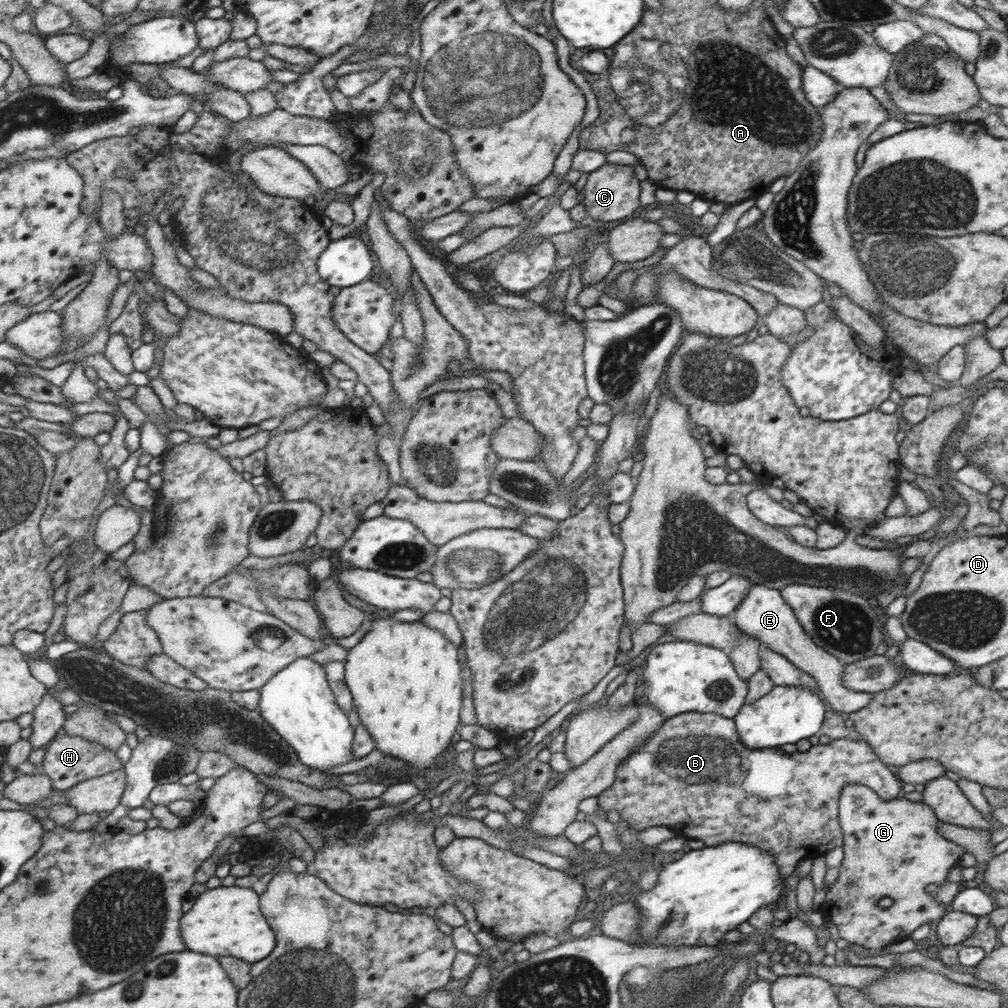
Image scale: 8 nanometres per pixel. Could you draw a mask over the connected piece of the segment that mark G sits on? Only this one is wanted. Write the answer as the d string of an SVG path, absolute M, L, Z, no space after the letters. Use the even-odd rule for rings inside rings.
M846 784L841 788L840 795L837 802L837 820L842 832L842 851L843 858L840 866L838 867L839 876L835 879L835 882L830 887L826 888L825 899L819 905L818 911L824 918L824 922L832 922L835 924L835 928L838 930L838 936L846 940L852 947L854 944L859 944L863 948L877 949L887 946L891 943L898 943L909 938L910 934L917 928L926 922L933 922L933 920L939 920L941 916L945 914L945 908L943 908L942 902L937 902L933 896L927 896L923 894L925 886L927 884L943 884L945 878L947 878L947 872L949 868L959 860L959 856L963 854L963 848L959 848L958 844L953 844L950 840L944 838L939 832L936 831L938 817L931 810L930 806L921 801L909 801L904 799L903 796L899 798L892 798L888 801L882 801L877 797L876 793L867 786L862 784ZM883 896L888 896L893 900L893 904L889 907L882 909L877 906L877 901Z

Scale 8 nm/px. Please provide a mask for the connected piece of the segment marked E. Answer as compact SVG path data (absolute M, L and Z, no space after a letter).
M751 585L747 588L745 597L737 609L731 613L732 621L735 627L767 645L772 652L790 660L799 668L799 671L811 675L818 685L820 696L831 711L841 713L857 712L860 708L867 706L874 693L852 691L842 683L843 664L837 661L837 658L818 648L813 641L803 632L801 626L796 622L795 616L780 594L774 587L765 587L762 585Z

